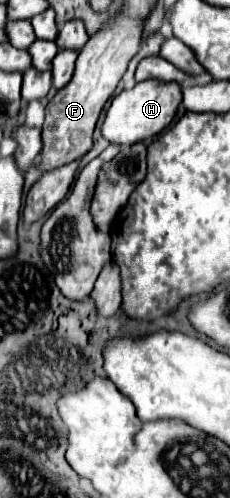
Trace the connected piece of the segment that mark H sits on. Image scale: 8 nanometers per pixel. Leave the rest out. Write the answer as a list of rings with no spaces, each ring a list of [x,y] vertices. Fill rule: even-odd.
[[[158,78],[144,80],[130,90],[122,90],[110,104],[106,112],[106,120],[102,124],[102,134],[106,140],[116,142],[120,146],[130,146],[146,138],[154,138],[160,134],[176,116],[178,106],[182,102],[182,88],[176,82],[162,82]]]

